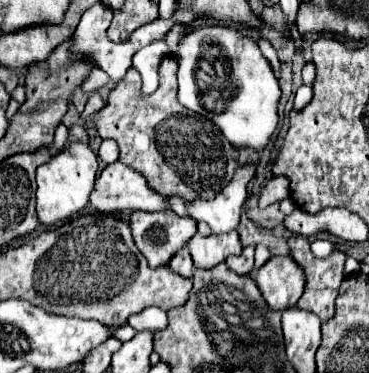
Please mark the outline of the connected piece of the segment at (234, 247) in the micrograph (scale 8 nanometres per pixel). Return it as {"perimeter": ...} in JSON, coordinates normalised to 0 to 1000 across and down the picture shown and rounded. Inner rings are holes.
{"perimeter":[[[642,619],[604,630],[566,630],[566,635],[528,630],[507,662],[518,673],[523,710],[539,721],[572,721],[604,705],[621,684],[648,684],[659,673]]]}

